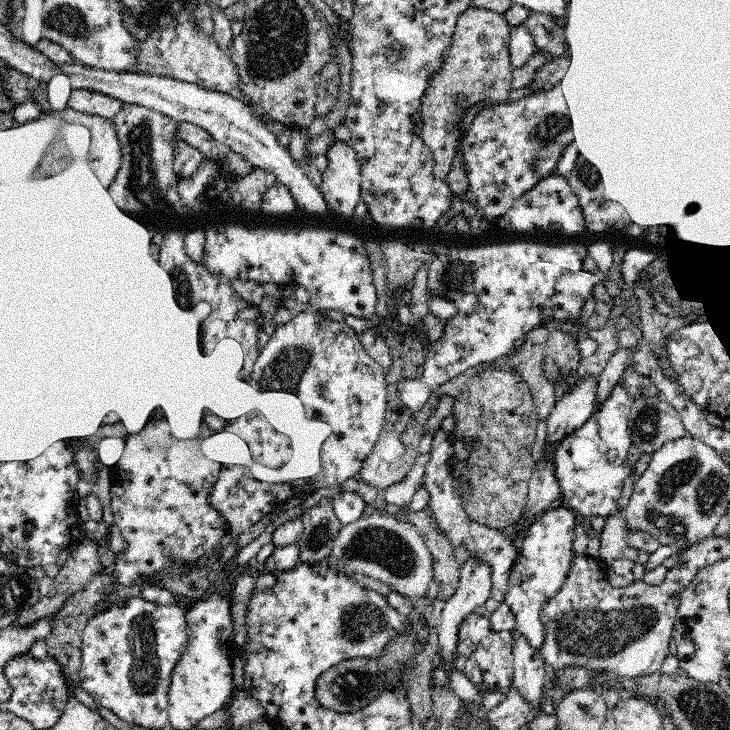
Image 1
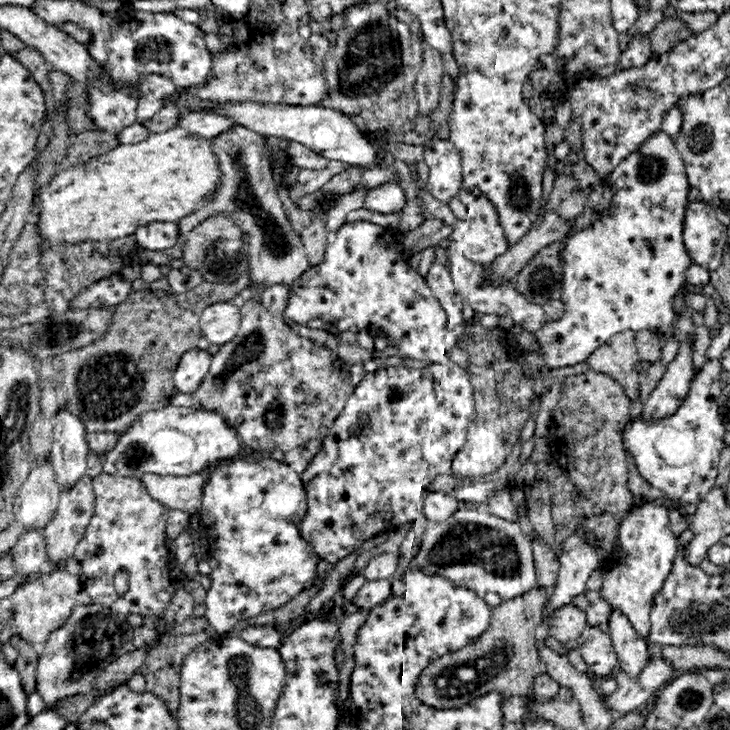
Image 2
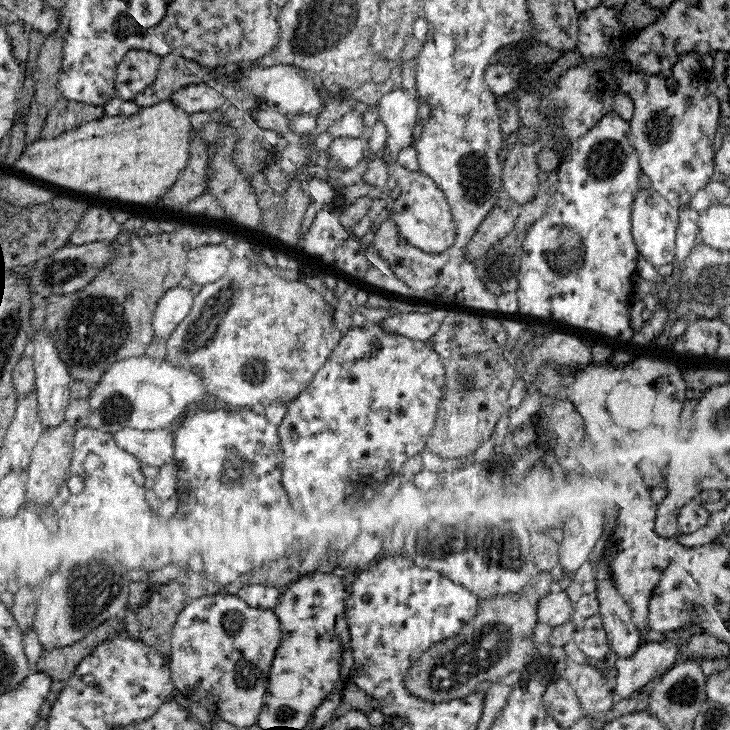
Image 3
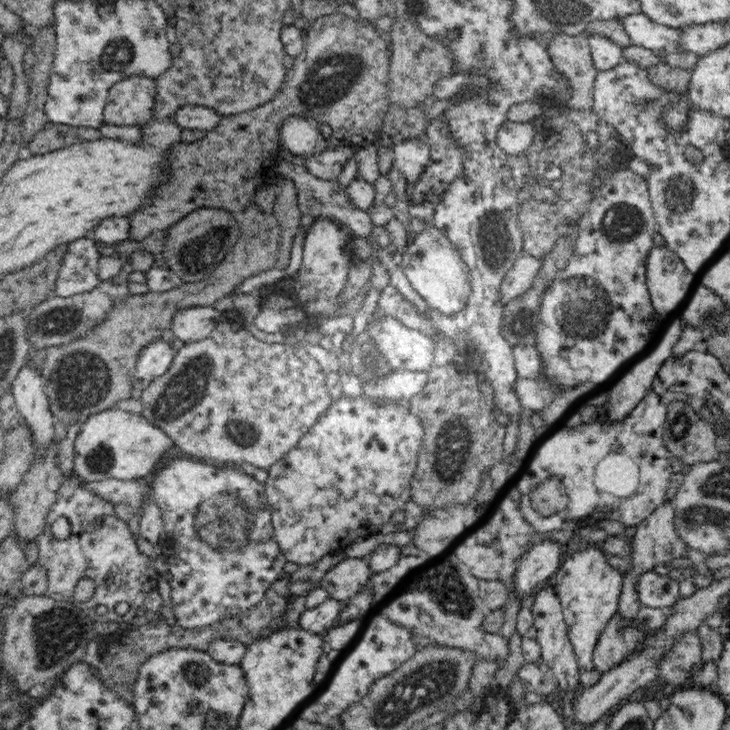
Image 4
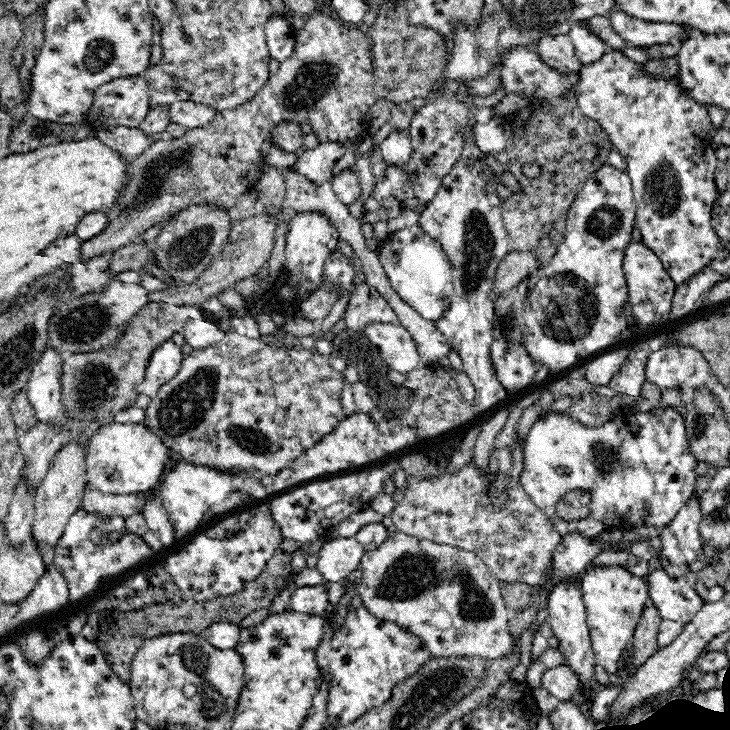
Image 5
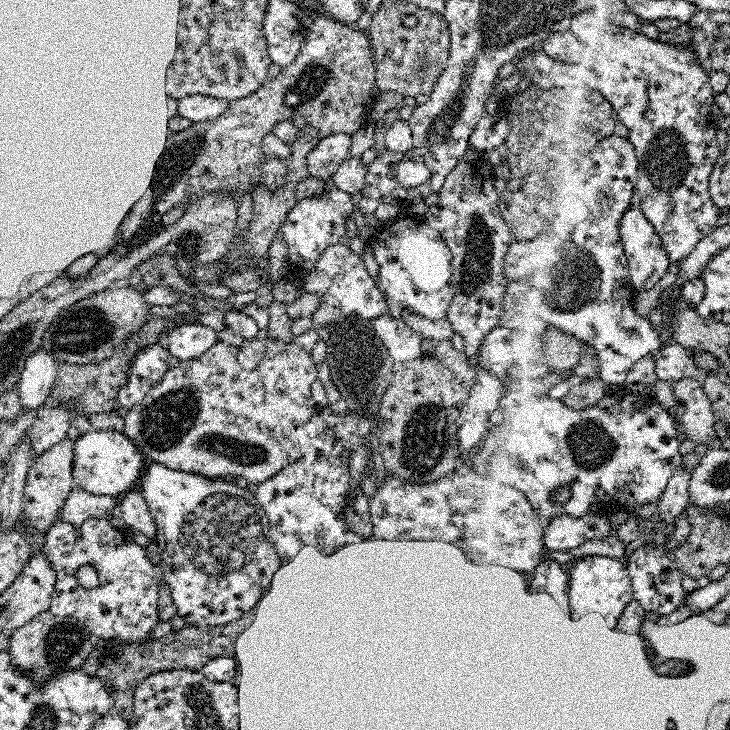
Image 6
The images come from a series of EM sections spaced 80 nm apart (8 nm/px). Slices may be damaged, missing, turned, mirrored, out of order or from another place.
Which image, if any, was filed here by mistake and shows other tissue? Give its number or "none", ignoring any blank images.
none

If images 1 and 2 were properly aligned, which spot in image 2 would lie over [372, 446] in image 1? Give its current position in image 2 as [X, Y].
[464, 447]

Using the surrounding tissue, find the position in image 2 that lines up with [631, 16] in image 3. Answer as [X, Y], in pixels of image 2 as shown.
[673, 31]

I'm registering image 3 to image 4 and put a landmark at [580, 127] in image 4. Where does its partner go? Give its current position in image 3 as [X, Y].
[562, 65]

